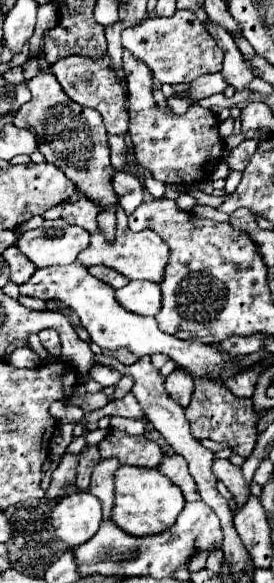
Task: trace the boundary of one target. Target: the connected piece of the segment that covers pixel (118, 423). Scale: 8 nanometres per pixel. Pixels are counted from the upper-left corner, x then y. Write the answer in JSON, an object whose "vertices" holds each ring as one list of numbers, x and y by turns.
{"vertices":[[113,416,111,418,111,428,123,430,127,434,143,434,145,432,145,424,147,424,147,418,145,416,141,416,141,418,121,418,121,416]]}

